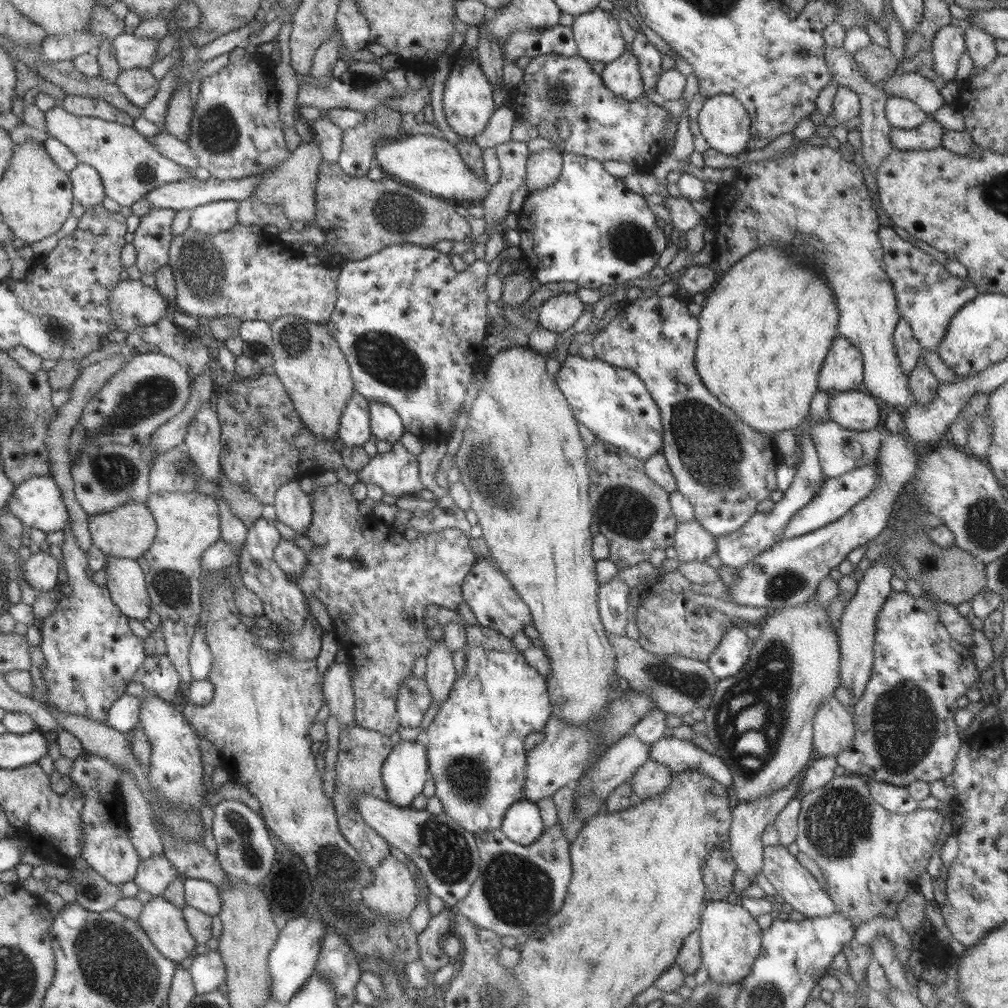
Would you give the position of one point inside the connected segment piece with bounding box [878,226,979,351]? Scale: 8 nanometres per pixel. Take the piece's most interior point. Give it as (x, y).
(928, 296)

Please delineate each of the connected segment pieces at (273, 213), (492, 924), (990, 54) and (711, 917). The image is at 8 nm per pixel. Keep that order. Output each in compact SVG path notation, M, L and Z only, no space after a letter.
M255 197L238 202L237 222L259 227L271 225L277 227L279 231L289 230L289 220L279 206L273 206L271 203L261 203Z
M561 824L544 828L544 833L528 846L508 840L500 829L475 834L478 849L478 877L467 896L455 904L454 911L473 926L502 936L530 935L561 908L565 888L571 878L570 842L563 836Z
M967 24L964 28L964 43L972 60L970 73L973 73L976 72L976 68L989 66L995 60L998 55L994 45L995 38L991 34L983 32L980 28L972 26L972 24Z
M726 900L707 901L703 905L698 924L700 934L701 966L708 972L708 978L716 983L739 983L751 970L753 961L761 948L759 929L755 917L737 904Z

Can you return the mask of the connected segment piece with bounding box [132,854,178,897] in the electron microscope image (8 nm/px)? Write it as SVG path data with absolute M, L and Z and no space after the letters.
M162 855L152 856L146 859L136 870L132 880L140 890L157 897L162 895L165 887L173 880L176 870L171 863Z

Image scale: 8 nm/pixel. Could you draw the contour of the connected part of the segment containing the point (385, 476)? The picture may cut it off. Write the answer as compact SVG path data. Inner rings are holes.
M397 440L388 452L370 455L367 464L356 472L356 476L363 483L379 485L384 494L396 497L418 495L424 487L419 481L415 457Z

